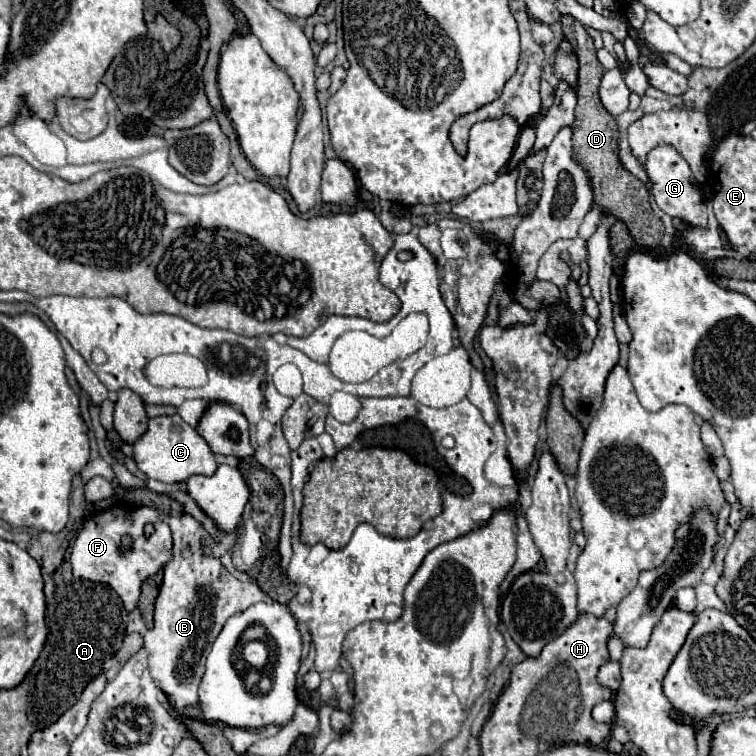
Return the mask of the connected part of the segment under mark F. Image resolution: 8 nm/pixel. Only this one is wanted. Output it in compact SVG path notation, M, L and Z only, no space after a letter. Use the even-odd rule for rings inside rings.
M114 504L108 510L94 512L78 532L72 552L70 552L70 564L72 574L76 578L92 580L108 584L118 592L118 596L124 602L124 608L132 612L140 598L142 582L148 576L158 574L168 562L172 560L172 532L166 522L160 520L160 514L156 508L138 506L130 508L122 504ZM152 523L156 532L152 536L144 536L144 524ZM128 534L134 540L134 548L130 552L120 552L120 540Z

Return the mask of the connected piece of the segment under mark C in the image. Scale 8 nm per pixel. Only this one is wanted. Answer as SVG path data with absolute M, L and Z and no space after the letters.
M178 414L150 418L144 436L140 436L140 440L136 440L132 448L134 448L132 458L138 470L144 472L148 478L154 478L166 484L184 482L192 474L210 476L218 468L208 442L190 424L184 424L184 420L180 420Z

